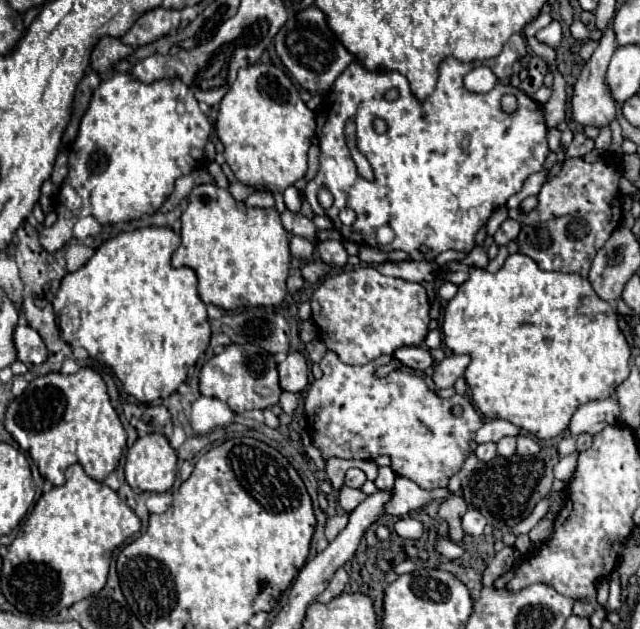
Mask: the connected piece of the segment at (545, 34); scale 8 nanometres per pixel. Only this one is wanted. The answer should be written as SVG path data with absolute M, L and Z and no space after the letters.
M552 21L548 27L540 29L536 33L536 39L550 45L550 47L558 47L560 41L562 41L562 29L560 29L560 23L558 21Z

